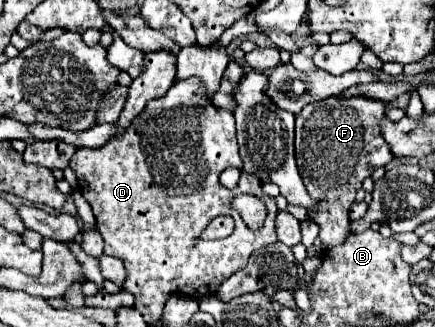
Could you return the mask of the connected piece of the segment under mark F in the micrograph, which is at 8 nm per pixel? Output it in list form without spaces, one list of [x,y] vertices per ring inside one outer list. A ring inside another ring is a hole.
[[[353,96],[349,100],[319,100],[307,104],[301,114],[297,114],[295,156],[309,194],[317,198],[317,210],[309,210],[309,216],[321,228],[319,238],[323,242],[323,250],[345,242],[349,236],[349,208],[355,202],[355,192],[375,168],[393,160],[389,146],[385,146],[381,132],[377,130],[383,116],[385,104],[363,96]]]

